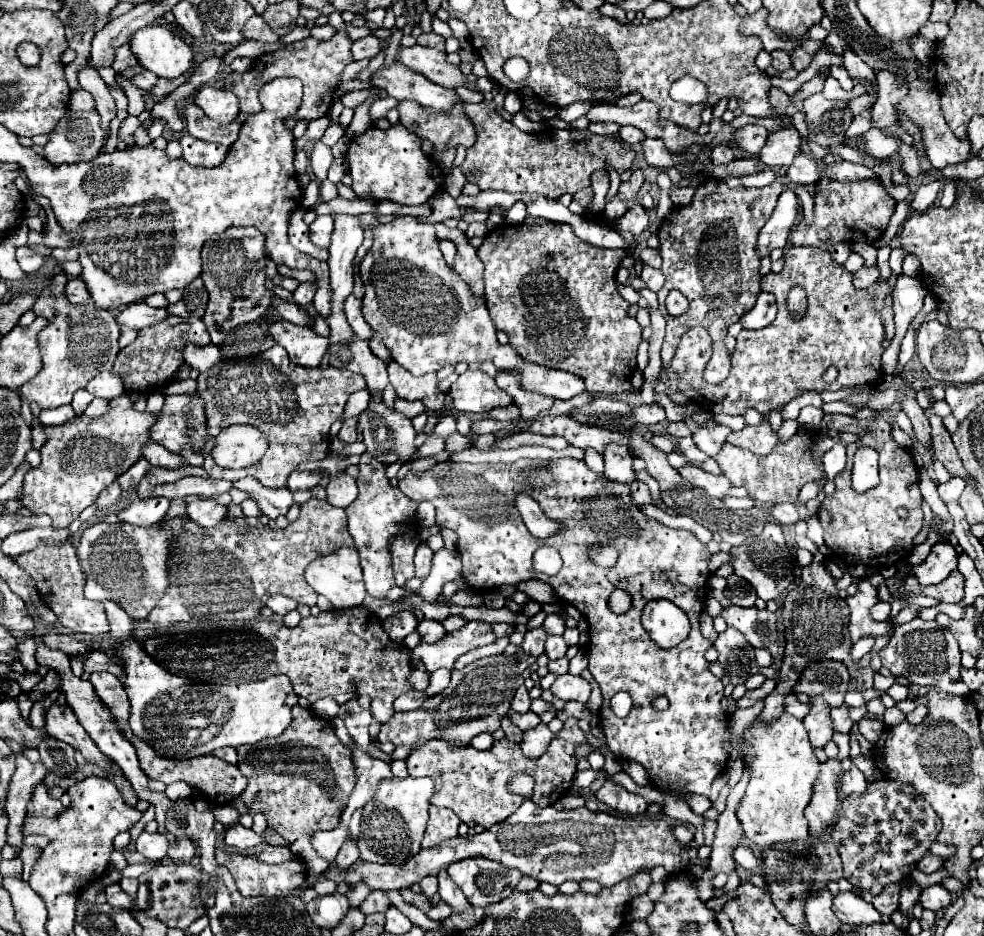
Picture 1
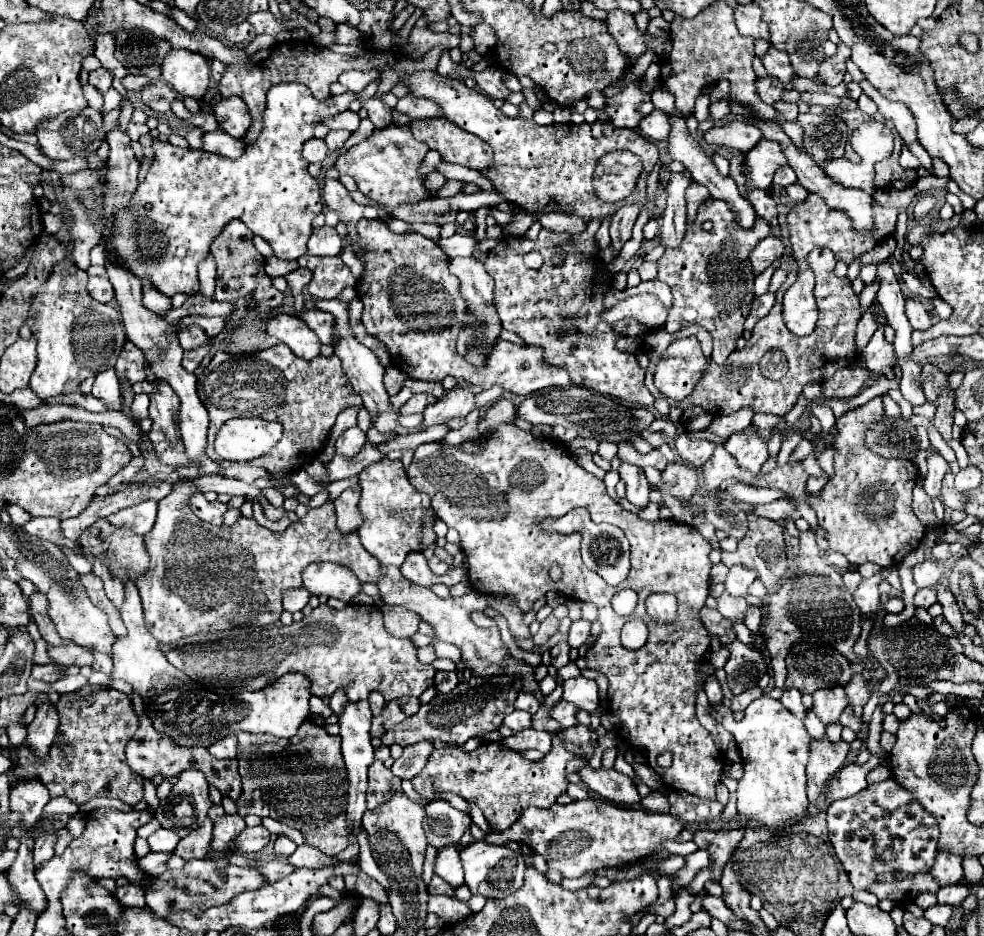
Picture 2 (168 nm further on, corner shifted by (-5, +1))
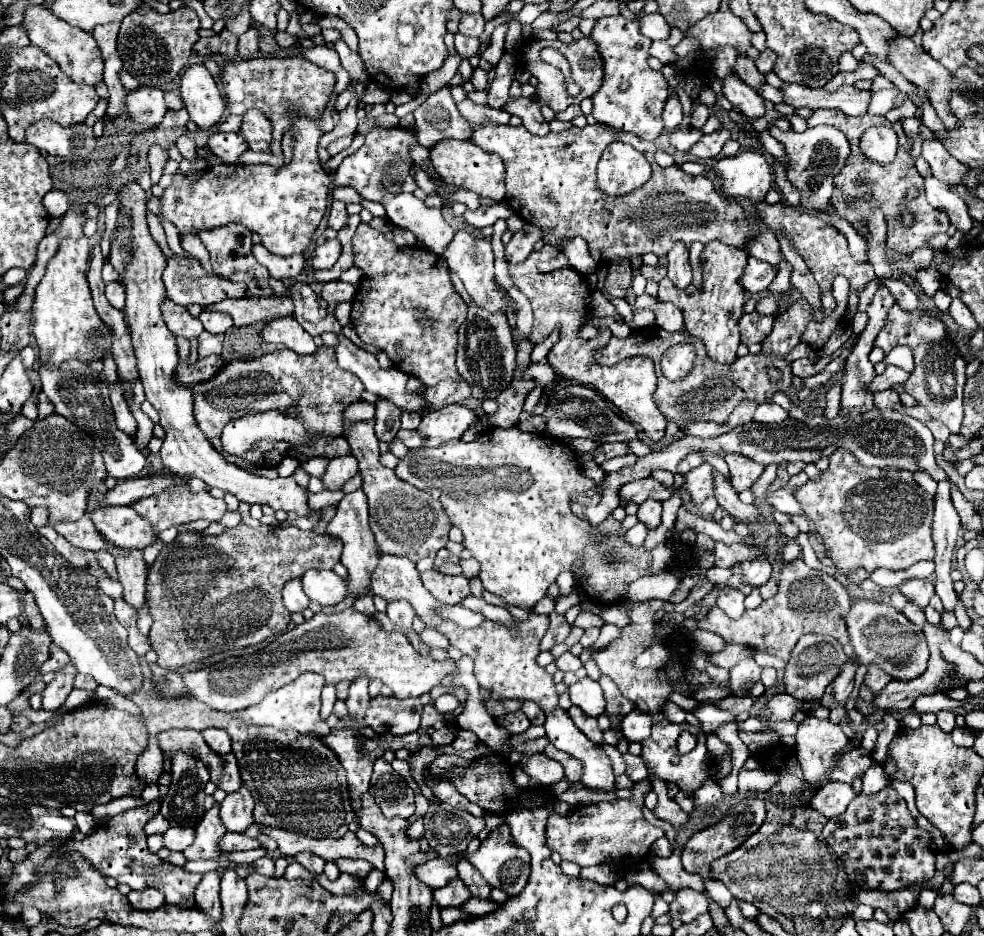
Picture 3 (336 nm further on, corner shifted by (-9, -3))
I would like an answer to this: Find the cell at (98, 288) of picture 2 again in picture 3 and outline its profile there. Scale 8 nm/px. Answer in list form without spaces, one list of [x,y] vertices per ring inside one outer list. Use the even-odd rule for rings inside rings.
[[[108,282],[108,284],[106,284],[106,298],[108,298],[108,302],[110,302],[114,308],[122,310],[122,308],[124,308],[124,302],[126,302],[124,286],[122,286],[120,282]]]

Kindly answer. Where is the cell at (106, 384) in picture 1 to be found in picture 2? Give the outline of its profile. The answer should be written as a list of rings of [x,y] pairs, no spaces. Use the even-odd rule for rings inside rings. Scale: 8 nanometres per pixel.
[[[108,368],[106,372],[100,372],[96,376],[92,396],[102,400],[110,410],[122,410],[122,396],[114,368]]]

